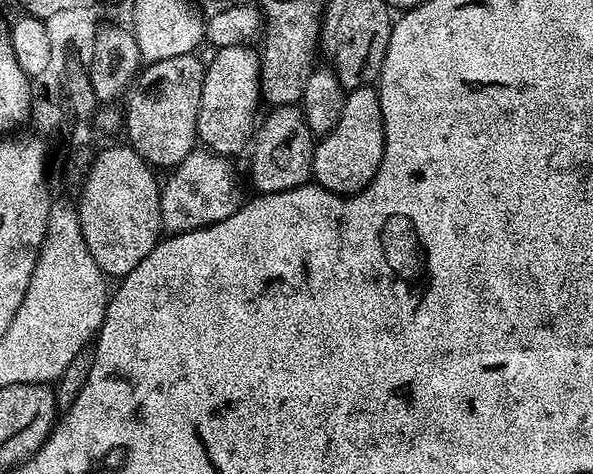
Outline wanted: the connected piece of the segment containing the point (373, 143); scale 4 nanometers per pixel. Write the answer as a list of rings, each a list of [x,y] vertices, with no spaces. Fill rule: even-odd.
[[[365,84],[349,90],[336,127],[314,146],[313,180],[333,193],[353,195],[360,192],[376,175],[384,155],[385,142],[384,119],[377,88]]]

